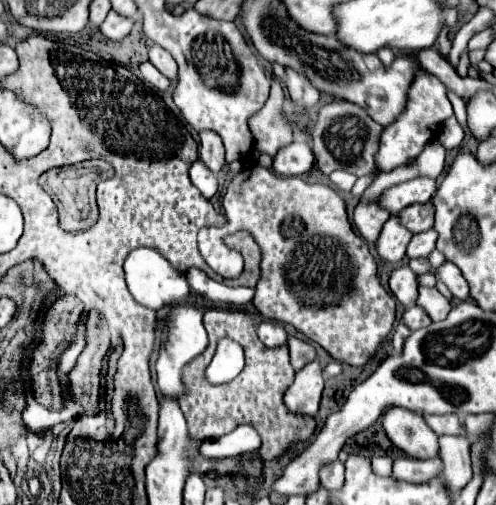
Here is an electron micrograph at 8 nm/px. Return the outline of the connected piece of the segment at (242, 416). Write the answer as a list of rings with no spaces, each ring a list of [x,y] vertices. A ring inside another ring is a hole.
[[[208,309],[204,313],[203,324],[208,332],[208,348],[184,367],[182,382],[186,392],[179,398],[181,409],[188,422],[190,438],[208,440],[214,436],[228,434],[240,424],[250,424],[262,436],[260,456],[264,460],[278,460],[282,454],[290,452],[298,442],[306,442],[316,430],[316,420],[312,416],[294,414],[282,404],[282,396],[294,380],[294,368],[290,366],[286,344],[276,348],[266,348],[256,334],[254,320],[250,314],[242,310]],[[226,336],[242,344],[246,354],[246,366],[240,372],[240,376],[234,378],[232,382],[210,384],[206,380],[204,370],[210,364],[210,356],[215,354],[216,342]]]

